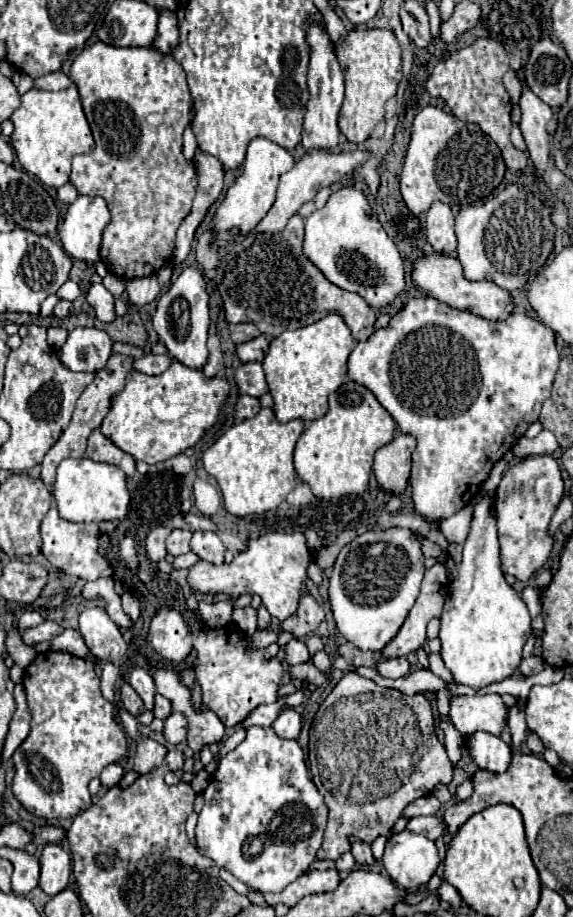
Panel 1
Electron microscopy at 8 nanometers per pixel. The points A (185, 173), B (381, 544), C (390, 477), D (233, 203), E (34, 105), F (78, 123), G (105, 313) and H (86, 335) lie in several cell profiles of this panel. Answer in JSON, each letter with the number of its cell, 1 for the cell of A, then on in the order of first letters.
{"A":1,"B":2,"C":3,"D":4,"E":5,"F":5,"G":6,"H":7}

